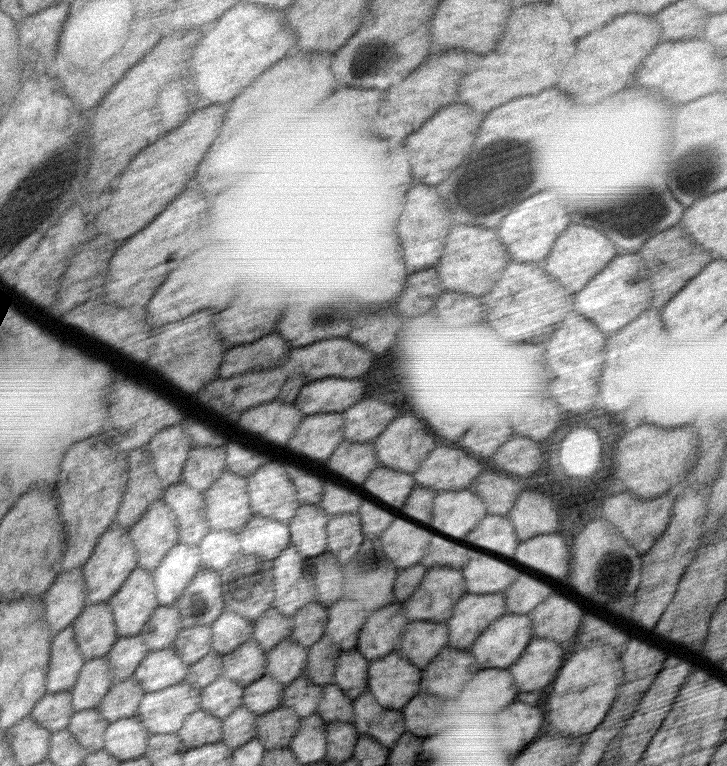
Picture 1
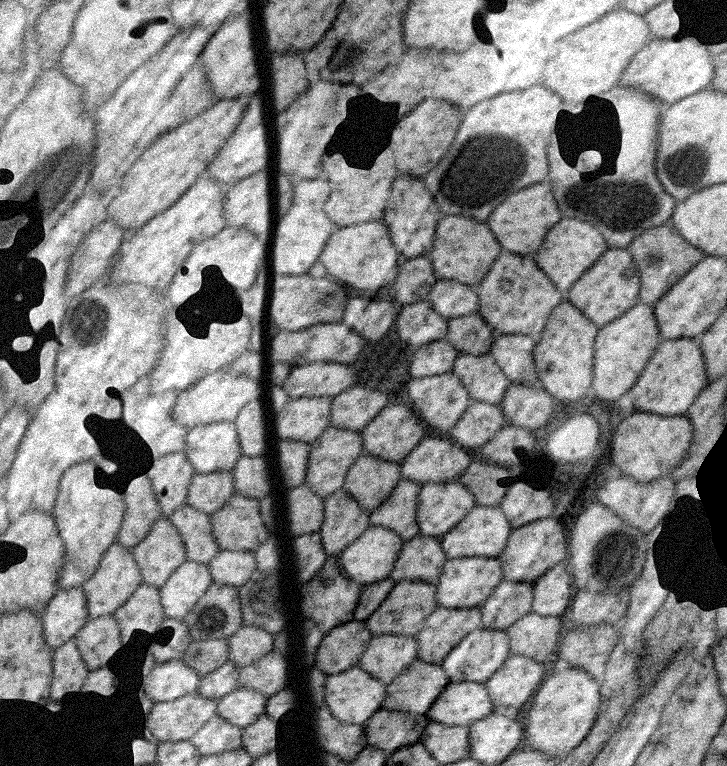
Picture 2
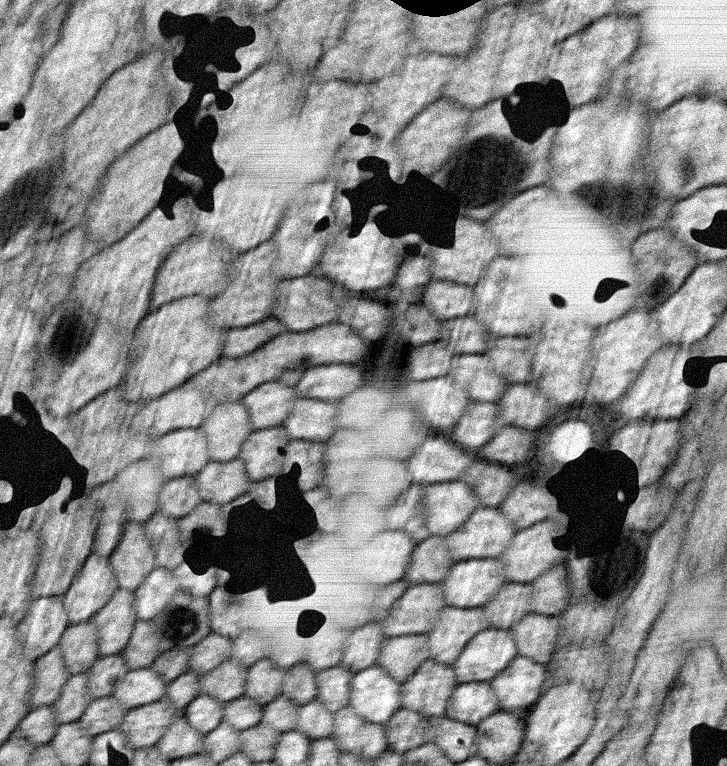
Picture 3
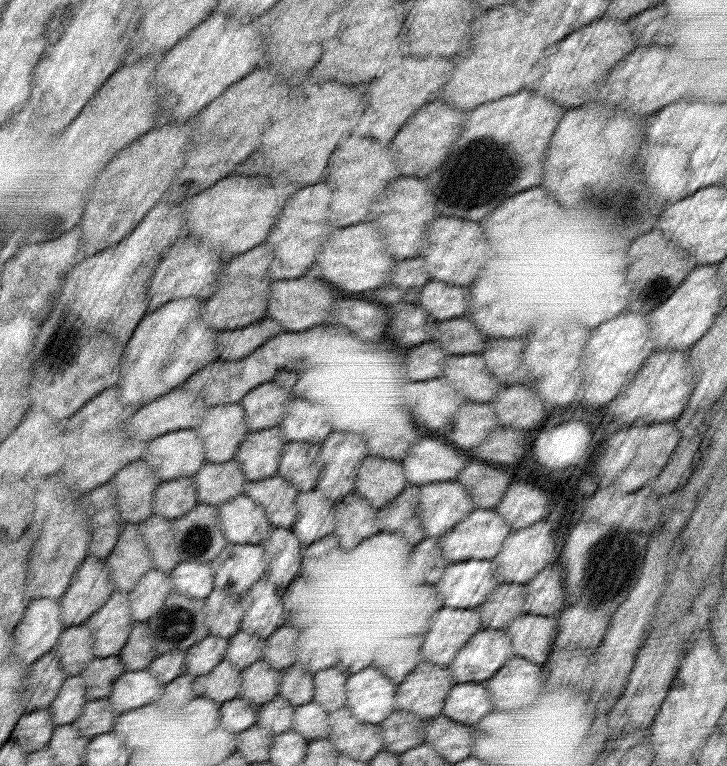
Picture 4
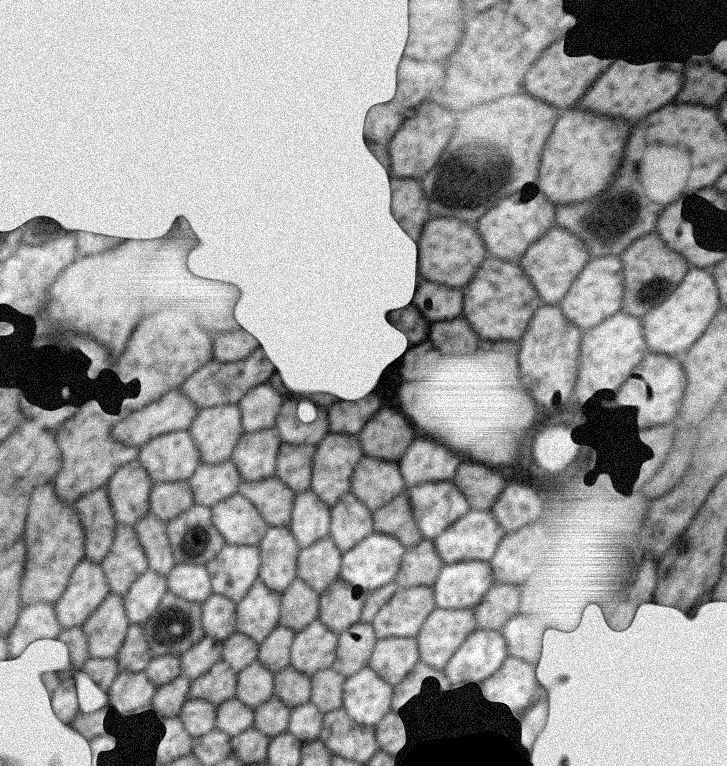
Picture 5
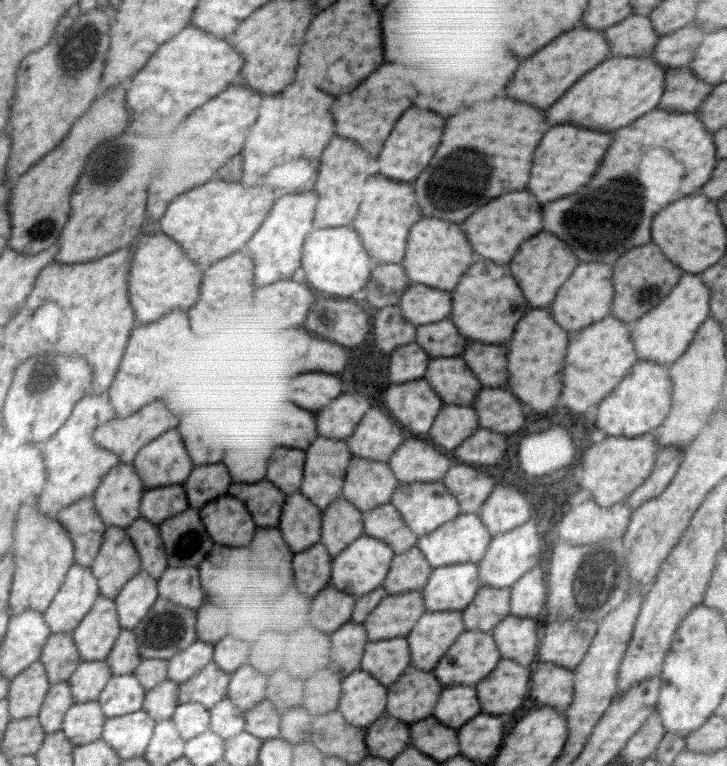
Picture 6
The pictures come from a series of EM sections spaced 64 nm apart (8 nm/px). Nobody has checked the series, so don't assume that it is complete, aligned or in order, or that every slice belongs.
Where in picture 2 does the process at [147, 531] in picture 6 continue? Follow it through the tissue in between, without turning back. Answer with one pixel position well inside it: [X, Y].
[202, 547]

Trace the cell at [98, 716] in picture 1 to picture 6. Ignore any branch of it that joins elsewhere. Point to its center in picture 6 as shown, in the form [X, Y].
[56, 756]

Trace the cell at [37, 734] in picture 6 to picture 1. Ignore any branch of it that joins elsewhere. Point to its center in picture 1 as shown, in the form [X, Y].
[54, 711]

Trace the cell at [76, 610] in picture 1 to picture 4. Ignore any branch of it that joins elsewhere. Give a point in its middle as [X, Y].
[36, 636]

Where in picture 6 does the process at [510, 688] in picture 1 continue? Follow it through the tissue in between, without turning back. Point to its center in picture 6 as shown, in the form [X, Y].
[458, 705]

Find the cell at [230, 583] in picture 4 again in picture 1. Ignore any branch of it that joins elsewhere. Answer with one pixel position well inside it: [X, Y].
[261, 535]

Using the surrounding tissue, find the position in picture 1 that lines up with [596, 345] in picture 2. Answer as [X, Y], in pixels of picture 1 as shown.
[599, 355]

